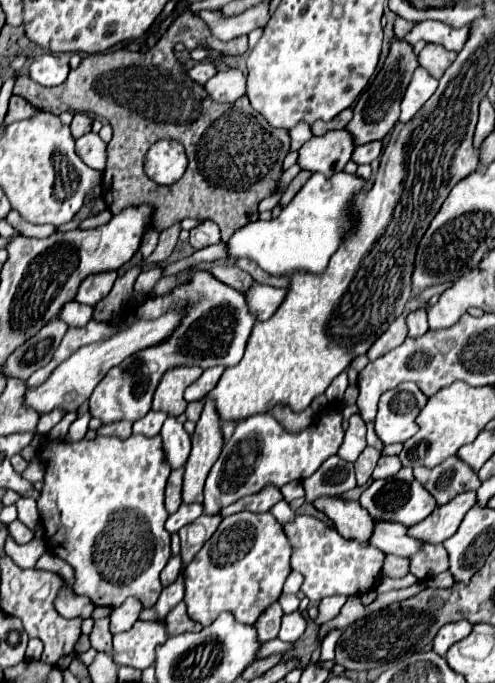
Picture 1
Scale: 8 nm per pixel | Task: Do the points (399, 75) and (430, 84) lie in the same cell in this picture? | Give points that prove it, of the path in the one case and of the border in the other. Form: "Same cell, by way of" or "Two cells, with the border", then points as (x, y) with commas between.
Two cells, with the border (399, 121), (404, 92), (414, 72), (419, 67)

